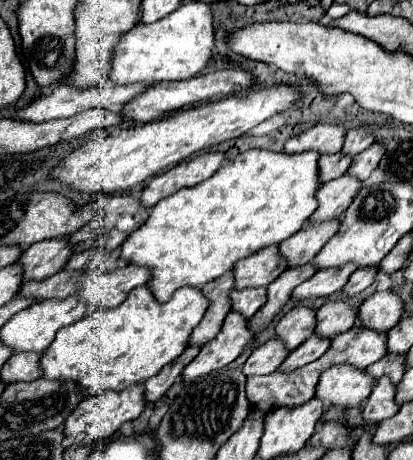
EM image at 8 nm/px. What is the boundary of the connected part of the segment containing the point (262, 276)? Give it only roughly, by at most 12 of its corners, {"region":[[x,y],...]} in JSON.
{"region":[[278,246],[234,264],[234,290],[268,286],[286,264]]}

